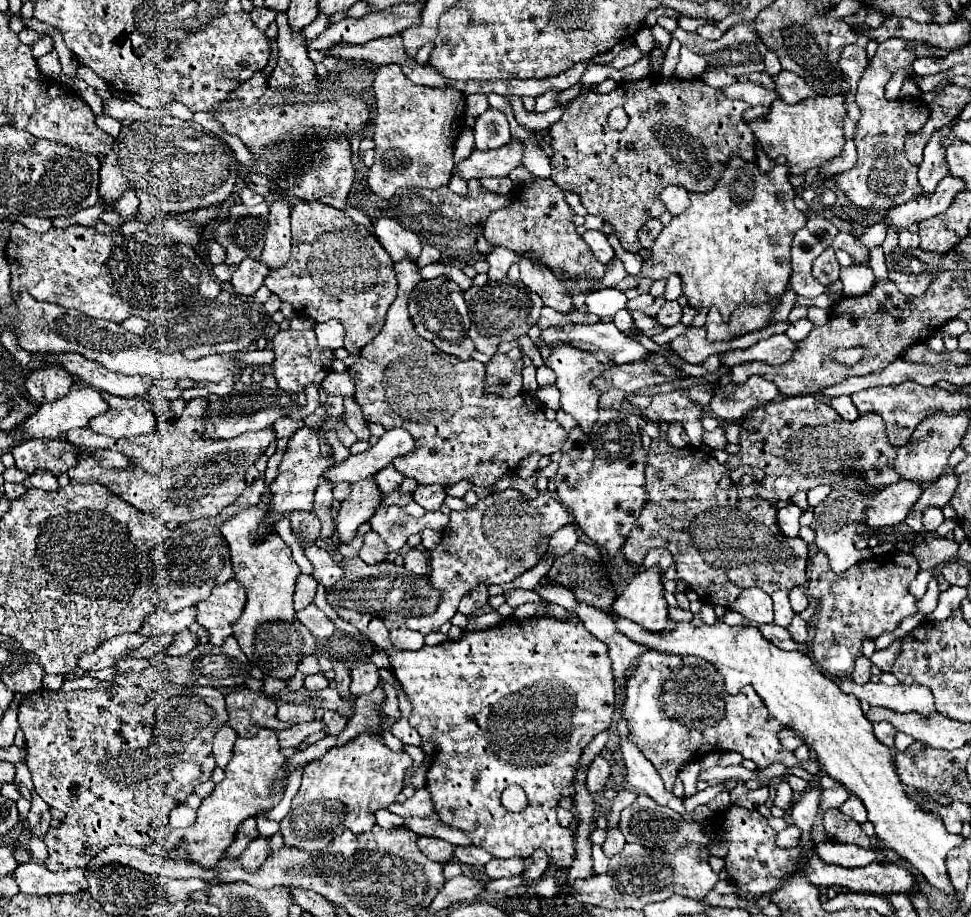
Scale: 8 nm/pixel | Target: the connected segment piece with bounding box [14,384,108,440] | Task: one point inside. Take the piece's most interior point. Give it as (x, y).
(82, 402)

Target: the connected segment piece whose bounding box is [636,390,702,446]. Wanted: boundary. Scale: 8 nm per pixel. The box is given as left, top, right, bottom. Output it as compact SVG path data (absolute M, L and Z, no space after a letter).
M672 390L662 396L652 398L648 408L636 408L636 414L648 418L650 422L662 424L662 422L680 422L690 438L692 446L700 446L702 438L702 408L696 402L690 402L686 398L686 390Z

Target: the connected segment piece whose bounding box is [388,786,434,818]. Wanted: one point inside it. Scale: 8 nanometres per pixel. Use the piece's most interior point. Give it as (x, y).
(419, 805)

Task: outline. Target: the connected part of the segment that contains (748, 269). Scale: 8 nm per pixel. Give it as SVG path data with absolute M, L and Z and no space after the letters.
M740 156L730 158L730 162L728 162L726 170L722 172L722 178L716 182L714 190L710 190L710 192L690 192L690 194L688 194L688 198L690 198L690 208L688 208L684 214L674 216L672 222L660 232L660 236L656 238L656 242L654 242L654 246L652 246L652 256L646 258L644 270L642 270L638 276L626 276L626 280L622 280L620 284L616 284L616 288L622 290L622 292L628 290L628 288L634 288L634 286L638 284L638 278L642 278L642 276L648 276L648 278L652 278L652 280L660 280L660 278L668 278L670 274L678 274L678 276L682 278L682 290L684 290L684 296L688 298L690 306L692 306L692 308L710 308L710 306L716 306L716 308L720 310L724 322L728 322L732 310L734 310L738 304L744 304L744 302L750 302L750 304L754 304L754 302L768 302L768 298L784 294L786 284L788 284L788 278L790 278L790 270L792 270L792 268L790 268L790 246L792 246L792 238L794 238L794 234L806 224L806 216L794 206L794 188L792 188L792 184L788 182L788 174L790 174L788 170L790 170L788 164L776 164L768 174L762 174L762 172L758 170L756 162L740 160Z

